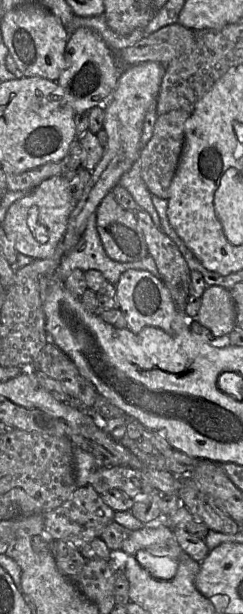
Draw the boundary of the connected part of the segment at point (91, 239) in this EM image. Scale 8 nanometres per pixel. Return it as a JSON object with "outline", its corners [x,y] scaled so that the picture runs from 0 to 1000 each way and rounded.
{"outline":[[[391,349],[366,353],[333,389],[255,422],[243,433],[251,456],[263,458],[309,438],[346,443],[403,440],[440,461],[465,464],[477,464],[494,450],[535,438],[597,440],[634,450],[654,450],[642,430],[617,415],[531,428],[494,428],[457,422],[432,410],[403,381]]]}

